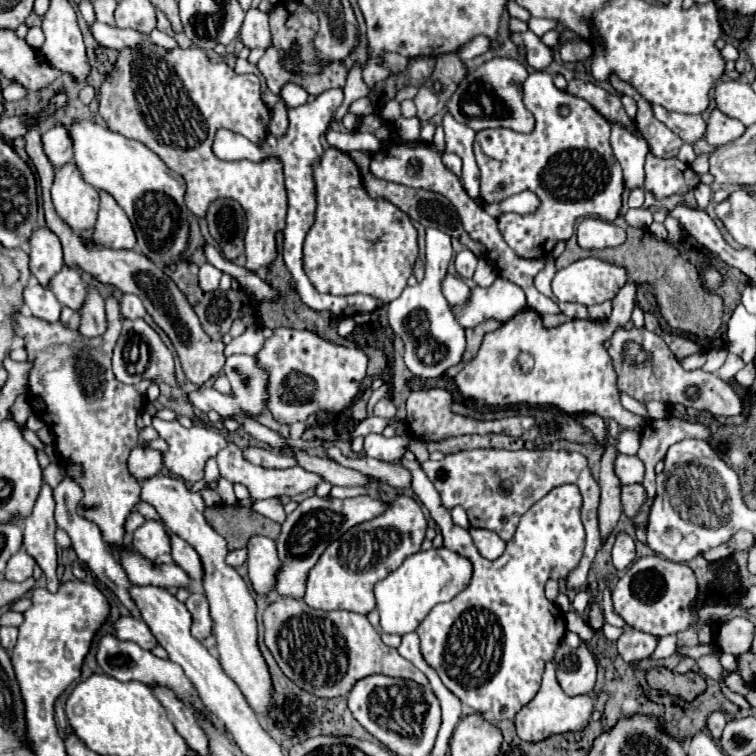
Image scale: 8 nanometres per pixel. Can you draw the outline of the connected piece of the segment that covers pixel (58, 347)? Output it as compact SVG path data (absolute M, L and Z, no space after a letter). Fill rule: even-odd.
M114 298L106 300L108 330L98 338L84 338L78 330L64 328L60 322L48 324L22 314L12 318L16 334L28 338L28 360L34 364L28 382L30 398L34 402L30 406L56 436L54 444L62 462L78 462L84 466L84 476L76 480L84 490L78 512L100 526L104 540L116 552L126 546L124 520L140 502L140 484L130 474L126 460L140 440L136 418L144 408L146 390L154 382L148 380L138 386L126 386L112 374L110 358L120 336L120 310Z

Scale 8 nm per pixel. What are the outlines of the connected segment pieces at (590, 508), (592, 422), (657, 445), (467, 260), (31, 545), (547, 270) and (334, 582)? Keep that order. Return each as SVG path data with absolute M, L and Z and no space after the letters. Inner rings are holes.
M476 448L464 450L456 454L448 454L440 462L426 460L422 464L430 482L442 496L442 504L452 508L460 504L474 528L486 528L496 532L502 540L510 540L516 532L520 516L540 498L544 498L552 486L556 484L576 484L584 498L582 504L582 524L586 528L586 548L580 560L580 566L570 572L566 578L570 588L582 588L586 584L588 568L596 556L596 550L602 544L602 536L598 530L598 504L600 504L600 486L592 478L588 460L580 452L566 450L498 450L498 448Z
M586 414L580 418L580 424L584 424L588 430L592 430L596 440L604 438L604 418L600 418L596 414Z
M664 418L664 420L648 420L640 434L640 450L638 458L646 466L646 476L642 486L648 490L648 498L652 502L656 488L654 488L654 466L660 462L668 450L668 446L684 440L684 438L700 438L708 440L710 430L700 422L688 422L680 418Z
M462 250L462 252L458 252L456 258L454 258L456 272L458 272L462 278L472 278L476 264L478 264L478 258L476 258L470 250Z
M42 484L42 492L34 504L34 510L28 518L22 520L24 528L24 550L36 560L36 564L44 570L48 580L46 588L50 592L58 590L58 576L56 576L56 540L54 540L54 498L52 488Z
M548 258L546 266L544 266L544 268L536 274L536 278L534 278L536 288L538 288L544 296L548 296L550 300L556 300L556 296L554 296L552 290L550 290L550 282L552 282L552 278L554 278L554 272L556 272L556 268L554 268L554 258Z
M388 492L386 500L390 500L392 506L382 516L354 526L350 532L346 532L340 540L332 542L322 552L320 560L308 572L306 578L304 602L310 608L348 610L364 616L370 614L376 608L372 592L376 582L384 580L392 572L392 568L398 568L410 554L420 550L420 544L426 534L426 518L420 506L408 496Z

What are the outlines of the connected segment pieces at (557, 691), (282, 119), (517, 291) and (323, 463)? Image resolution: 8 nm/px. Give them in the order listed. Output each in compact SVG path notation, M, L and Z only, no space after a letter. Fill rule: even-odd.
M546 662L540 690L536 692L536 696L526 706L522 706L518 710L518 714L514 716L514 724L516 724L516 732L518 732L518 736L522 740L536 742L536 740L544 740L550 734L564 734L568 730L584 728L588 718L590 718L590 714L592 714L592 698L586 696L586 694L582 694L582 696L564 694L564 690L556 682L554 664Z
M282 100L274 106L274 110L272 110L272 120L270 120L270 134L272 136L276 136L276 138L280 138L280 136L284 136L286 134L286 108L284 108L284 104L282 104Z
M498 276L490 288L474 286L468 304L464 308L452 308L452 310L462 328L474 328L488 318L506 322L524 308L526 308L524 290Z
M298 452L296 458L300 460L302 468L308 468L310 472L316 472L316 474L324 476L324 480L328 480L330 484L336 484L336 486L368 486L370 482L378 482L376 478L370 478L362 472L344 468L344 466L332 462L332 460L308 456L306 452Z

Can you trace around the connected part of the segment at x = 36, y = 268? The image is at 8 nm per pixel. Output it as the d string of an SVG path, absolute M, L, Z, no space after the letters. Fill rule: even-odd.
M40 228L30 236L30 246L30 272L44 288L48 288L50 280L64 268L60 240L48 228Z

